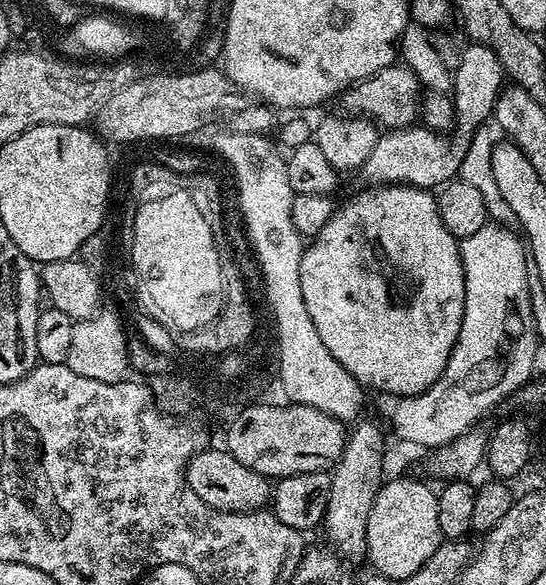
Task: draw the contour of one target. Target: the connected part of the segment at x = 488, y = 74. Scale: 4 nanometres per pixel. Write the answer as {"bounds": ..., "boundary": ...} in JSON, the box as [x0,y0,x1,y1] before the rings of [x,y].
{"bounds":[362,43,506,191],"boundary":[[[468,43],[463,46],[460,50],[460,62],[458,67],[454,70],[450,77],[450,96],[452,99],[452,106],[456,109],[456,120],[450,130],[450,132],[445,135],[444,133],[435,133],[433,129],[424,128],[423,124],[413,123],[410,125],[405,125],[403,129],[393,129],[391,131],[381,132],[378,143],[374,143],[374,151],[370,155],[370,159],[366,159],[364,168],[362,170],[362,176],[368,180],[368,183],[395,183],[398,185],[413,185],[416,189],[426,189],[429,191],[435,190],[437,187],[445,185],[447,181],[453,180],[460,172],[460,164],[462,159],[466,155],[466,151],[472,145],[472,139],[475,137],[479,129],[485,128],[489,124],[490,118],[496,112],[496,100],[499,99],[502,90],[506,85],[506,76],[502,63],[498,61],[498,55],[494,51],[488,49],[487,45],[480,45],[475,43]]]}

